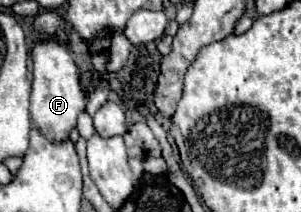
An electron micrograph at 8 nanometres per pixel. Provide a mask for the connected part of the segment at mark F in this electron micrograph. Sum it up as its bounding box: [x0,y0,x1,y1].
[31,42,89,142]

